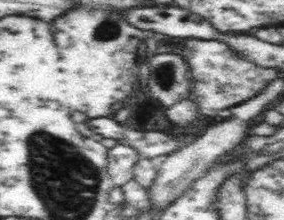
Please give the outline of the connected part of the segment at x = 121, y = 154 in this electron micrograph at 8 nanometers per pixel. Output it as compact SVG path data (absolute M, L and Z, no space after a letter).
M118 144L107 149L108 175L113 188L121 188L133 178L132 168L140 158L131 146Z

